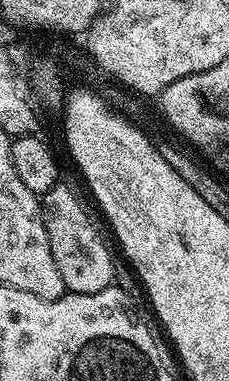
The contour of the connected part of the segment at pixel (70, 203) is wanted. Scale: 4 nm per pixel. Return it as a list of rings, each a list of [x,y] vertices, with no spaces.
[[[57,183],[40,199],[46,237],[50,241],[50,253],[54,253],[54,265],[58,265],[58,273],[62,273],[65,288],[73,295],[93,295],[113,286],[116,267],[112,264],[112,255],[99,229],[92,224],[87,209],[66,183]]]

